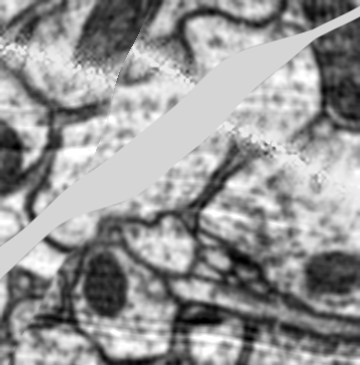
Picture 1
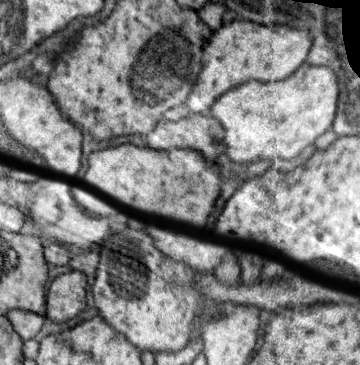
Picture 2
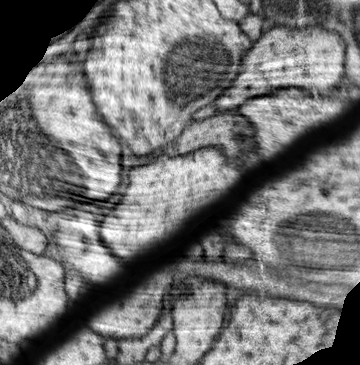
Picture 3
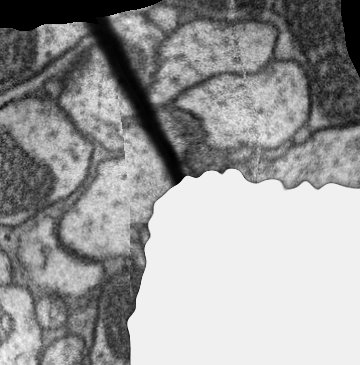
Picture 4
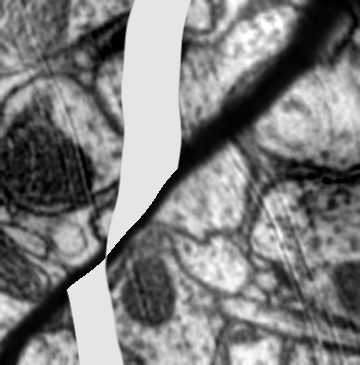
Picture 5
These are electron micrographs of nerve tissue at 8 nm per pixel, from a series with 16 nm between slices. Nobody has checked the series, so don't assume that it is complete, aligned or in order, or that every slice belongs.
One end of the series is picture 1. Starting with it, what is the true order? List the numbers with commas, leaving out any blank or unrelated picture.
1, 5, 2, 3, 4

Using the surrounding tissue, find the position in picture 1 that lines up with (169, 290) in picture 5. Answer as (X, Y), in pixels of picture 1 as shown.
(120, 280)

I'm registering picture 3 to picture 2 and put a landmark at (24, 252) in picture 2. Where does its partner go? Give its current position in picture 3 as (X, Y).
(43, 276)

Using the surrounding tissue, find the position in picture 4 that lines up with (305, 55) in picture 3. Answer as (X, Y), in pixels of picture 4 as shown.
(236, 46)

